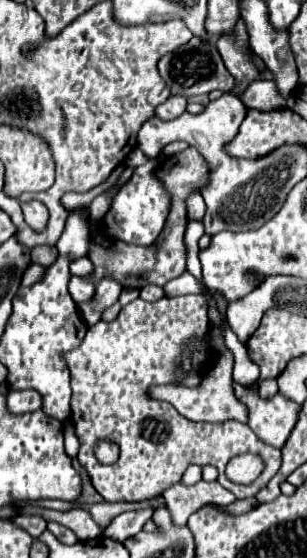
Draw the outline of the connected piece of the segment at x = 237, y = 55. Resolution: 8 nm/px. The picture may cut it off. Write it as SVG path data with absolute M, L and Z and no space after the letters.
M243 19L237 21L229 35L219 35L217 49L225 61L225 67L235 77L234 96L240 96L253 80L273 80L273 74L267 68L259 71L249 55L249 35Z

